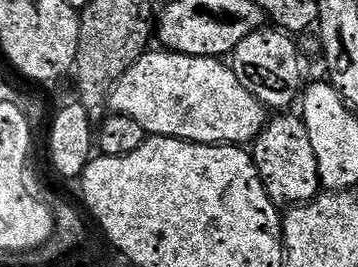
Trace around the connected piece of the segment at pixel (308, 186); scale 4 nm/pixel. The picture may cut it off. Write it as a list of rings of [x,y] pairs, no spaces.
[[[280,114],[277,118],[269,119],[267,125],[260,131],[260,135],[256,137],[254,141],[254,159],[256,161],[256,169],[260,172],[260,177],[264,179],[264,187],[267,188],[269,196],[272,197],[273,201],[281,202],[280,200],[289,200],[289,205],[295,206],[301,202],[307,202],[315,200],[318,193],[321,191],[322,185],[320,182],[320,175],[318,174],[318,158],[314,158],[314,146],[310,146],[310,134],[306,130],[303,119],[299,115],[296,116],[284,116],[288,114]]]

